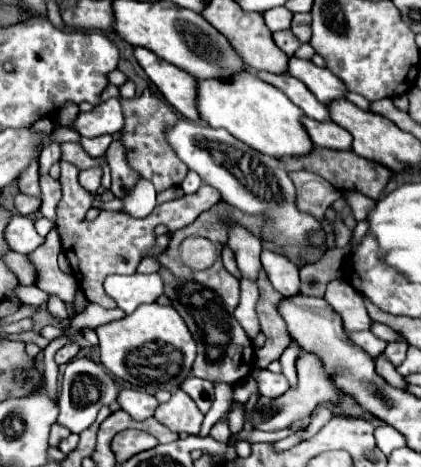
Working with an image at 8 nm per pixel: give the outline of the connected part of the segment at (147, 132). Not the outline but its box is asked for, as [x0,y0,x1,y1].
[121,89,187,191]

